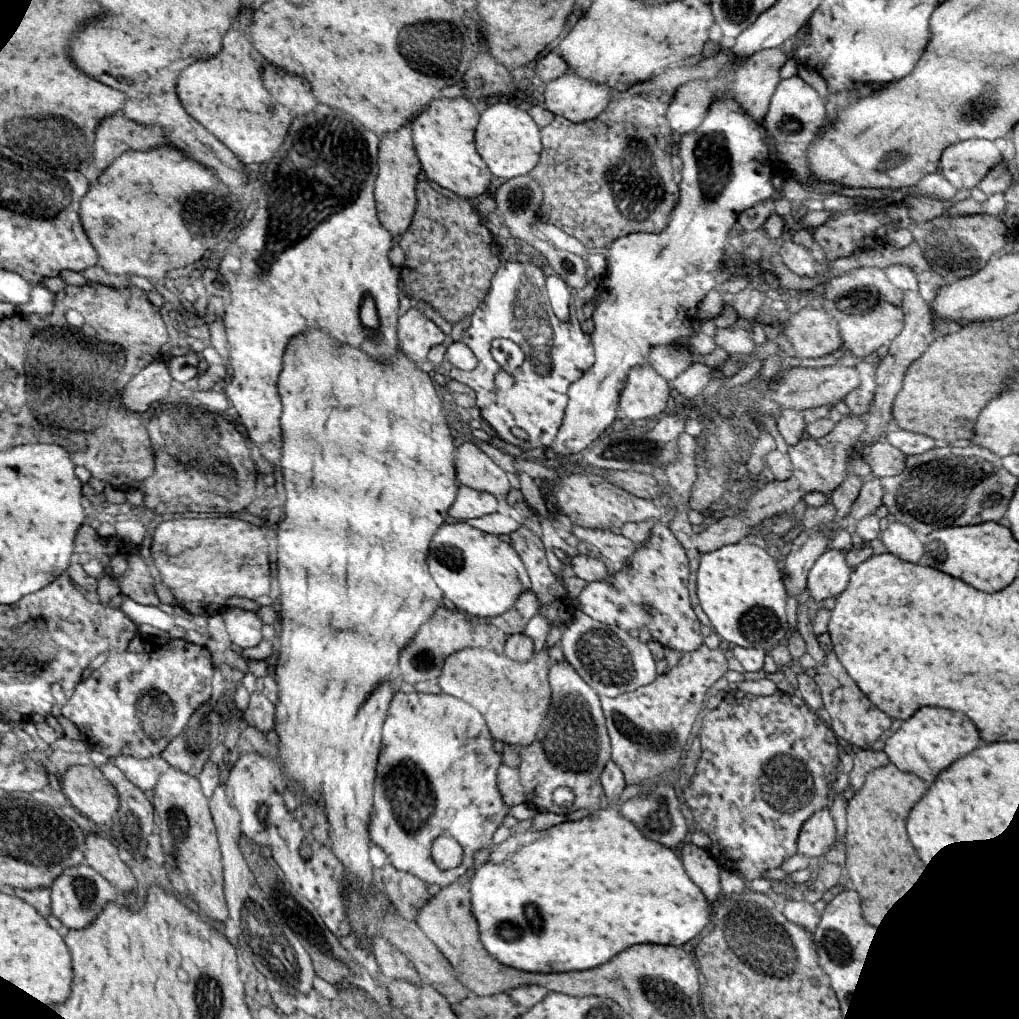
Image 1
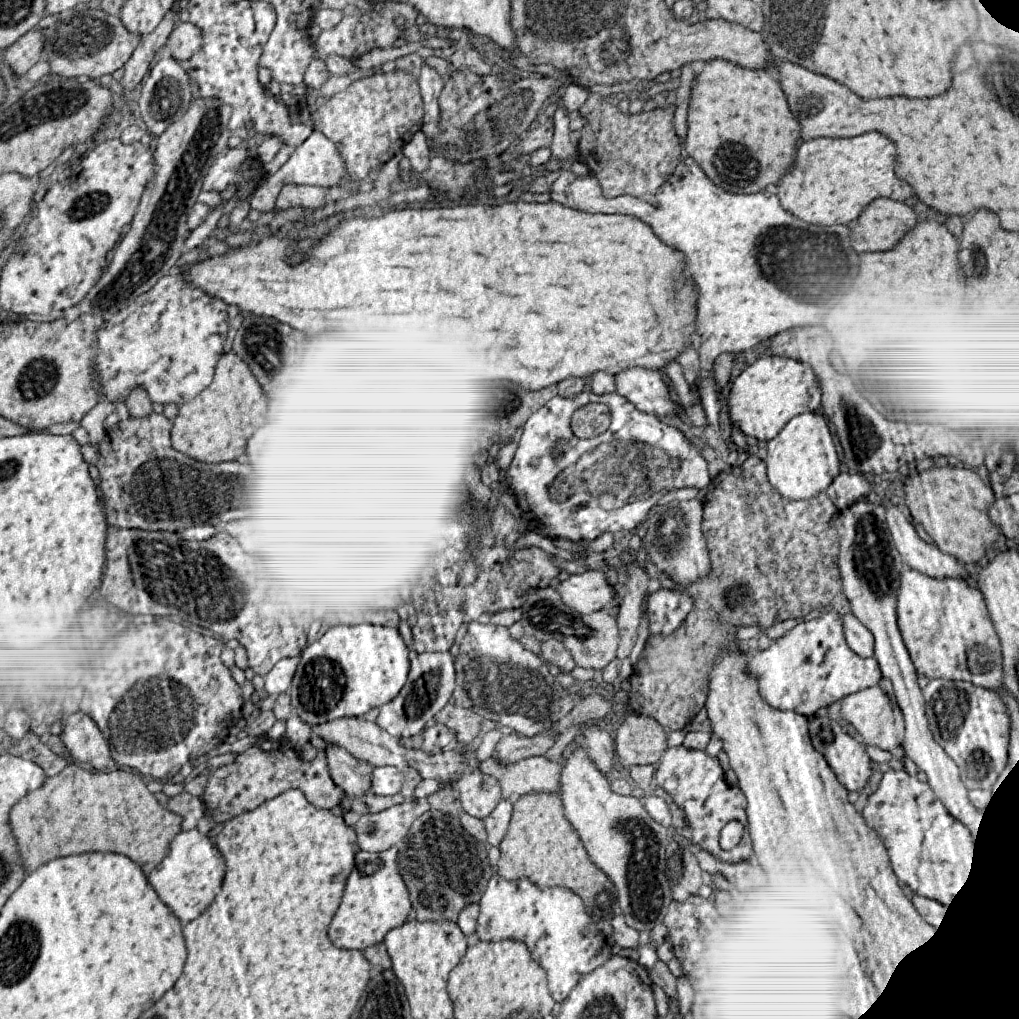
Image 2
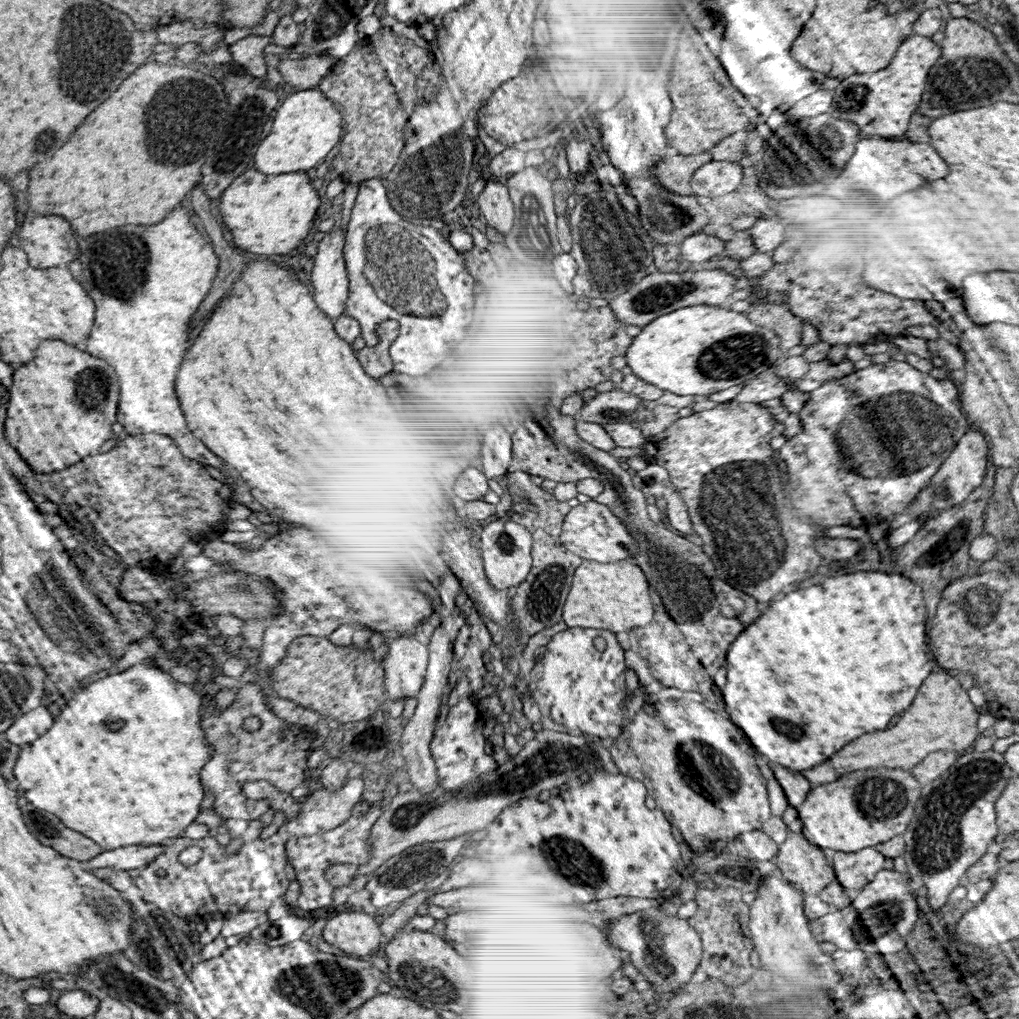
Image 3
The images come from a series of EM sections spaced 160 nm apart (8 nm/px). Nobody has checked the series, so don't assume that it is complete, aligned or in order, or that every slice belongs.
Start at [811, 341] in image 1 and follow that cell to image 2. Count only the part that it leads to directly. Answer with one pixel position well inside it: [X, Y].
[640, 740]

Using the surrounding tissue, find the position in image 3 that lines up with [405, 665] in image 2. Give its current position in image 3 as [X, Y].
[665, 325]

